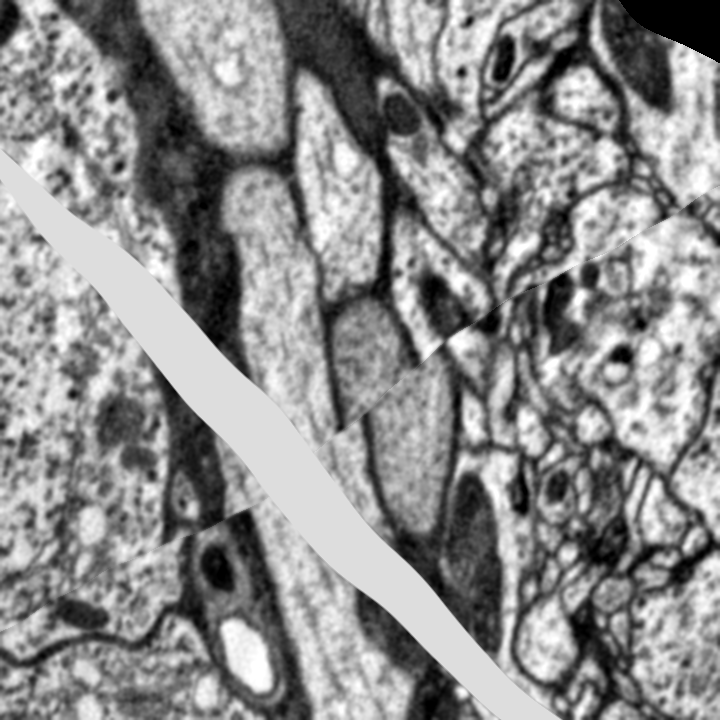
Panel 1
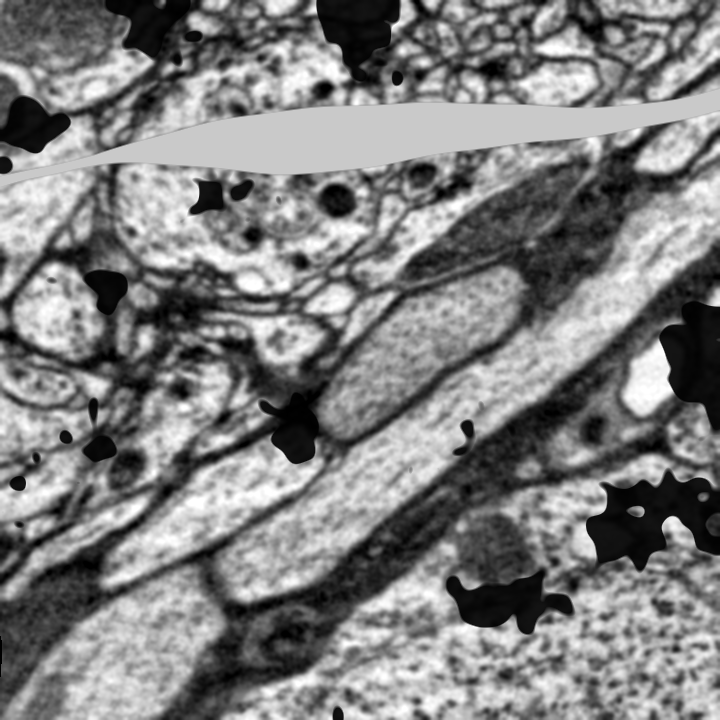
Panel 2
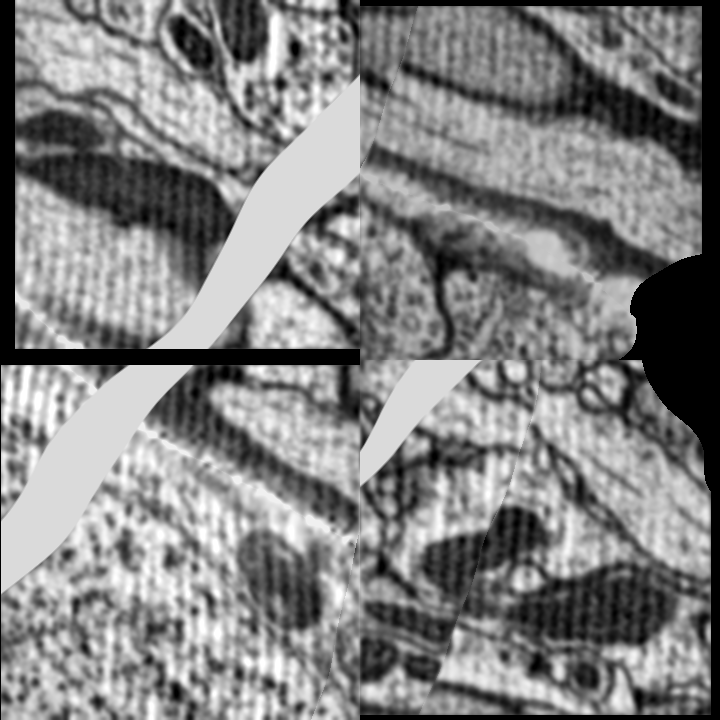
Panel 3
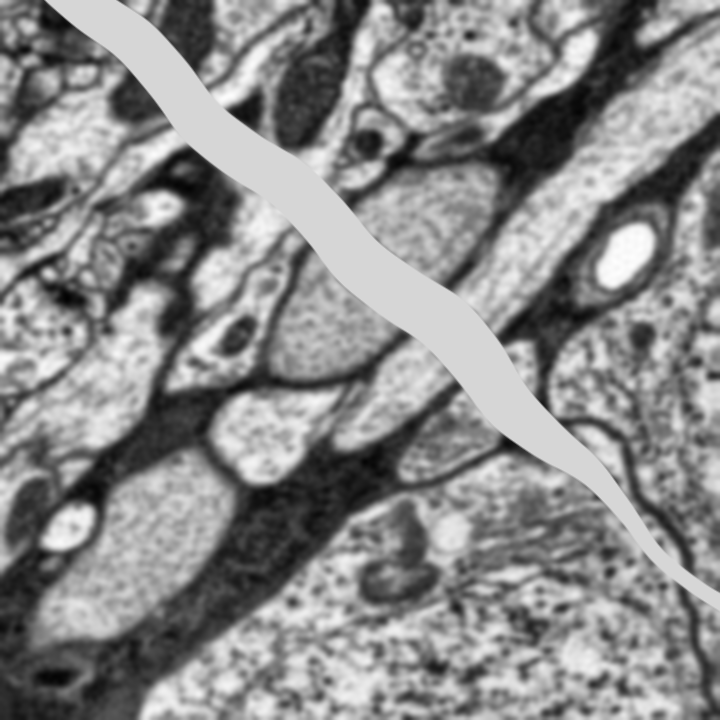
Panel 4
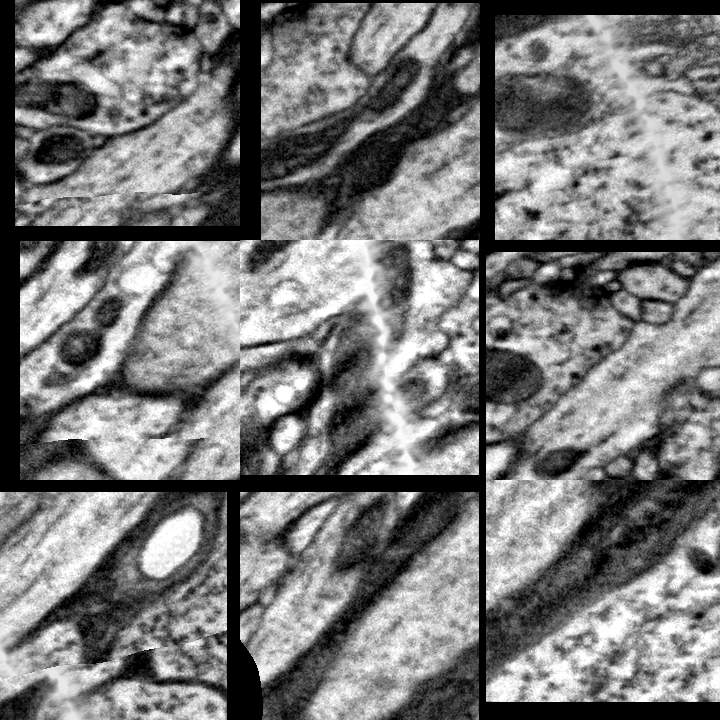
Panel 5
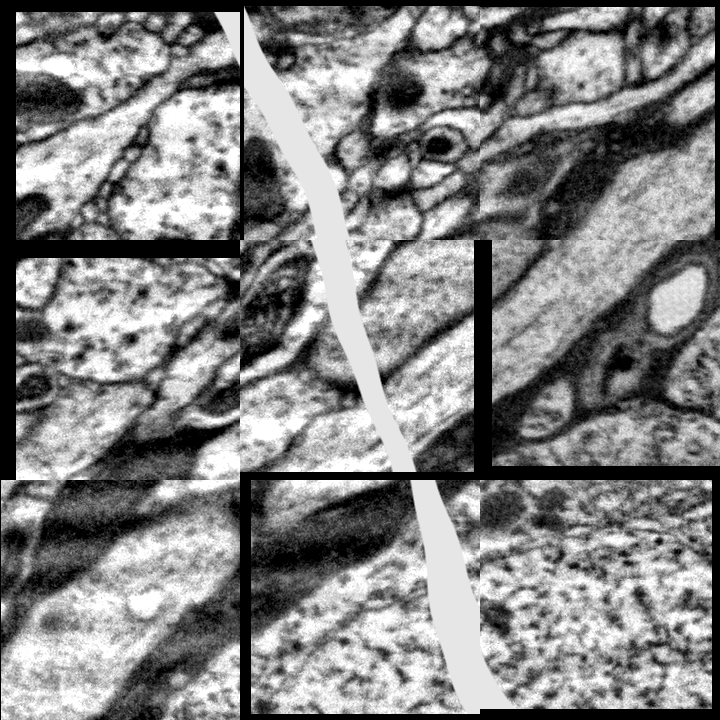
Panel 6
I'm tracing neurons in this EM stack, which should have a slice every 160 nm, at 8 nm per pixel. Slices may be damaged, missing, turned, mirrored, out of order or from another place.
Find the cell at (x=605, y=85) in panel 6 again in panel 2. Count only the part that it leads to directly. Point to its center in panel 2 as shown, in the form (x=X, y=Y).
(x=556, y=84)

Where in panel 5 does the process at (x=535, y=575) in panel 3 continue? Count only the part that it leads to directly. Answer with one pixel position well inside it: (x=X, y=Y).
(x=284, y=437)

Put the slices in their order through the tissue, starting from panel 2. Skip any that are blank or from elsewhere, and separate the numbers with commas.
2, 1, 6, 3, 5, 4

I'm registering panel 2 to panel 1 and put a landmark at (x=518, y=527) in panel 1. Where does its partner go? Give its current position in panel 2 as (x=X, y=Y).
(x=475, y=181)

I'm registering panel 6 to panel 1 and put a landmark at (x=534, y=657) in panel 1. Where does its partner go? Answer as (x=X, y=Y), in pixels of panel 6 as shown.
(x=585, y=91)

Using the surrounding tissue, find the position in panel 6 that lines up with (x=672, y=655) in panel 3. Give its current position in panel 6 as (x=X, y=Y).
(x=461, y=60)

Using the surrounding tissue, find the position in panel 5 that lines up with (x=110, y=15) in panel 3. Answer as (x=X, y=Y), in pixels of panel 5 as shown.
(x=30, y=215)

